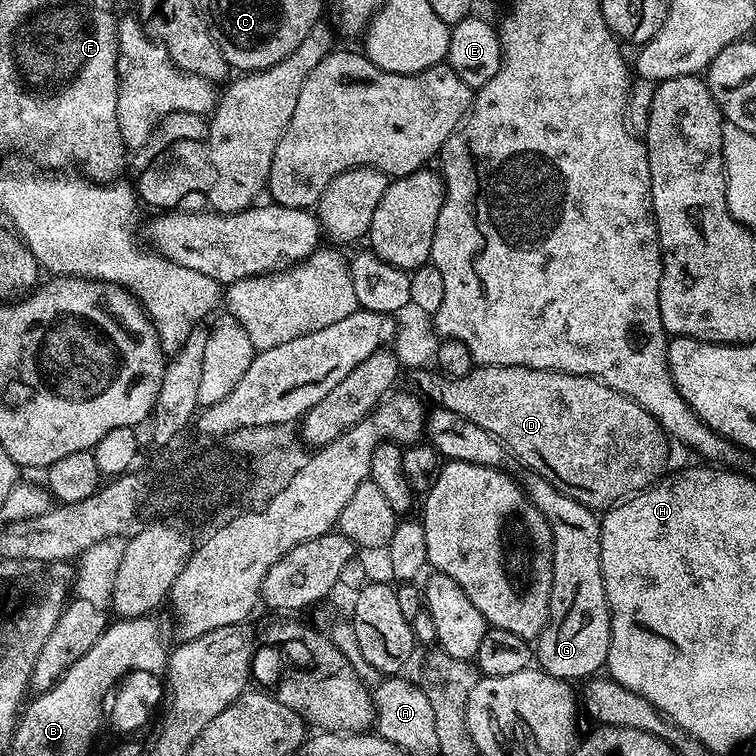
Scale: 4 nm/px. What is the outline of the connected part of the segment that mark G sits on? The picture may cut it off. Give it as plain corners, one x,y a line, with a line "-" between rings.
529,475
526,491
529,498
538,506
538,510
548,520
552,531
552,557
554,558
554,578
550,590
550,614
546,626
540,631
538,643
534,648
534,656
539,667
546,674
559,680
569,682
587,681
595,677
596,672
608,663
610,638
612,637
612,616
608,613
608,599
602,582
602,566
600,565
600,520
593,509
582,502
562,494
546,478

